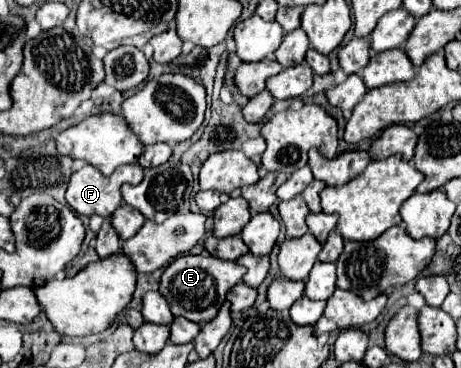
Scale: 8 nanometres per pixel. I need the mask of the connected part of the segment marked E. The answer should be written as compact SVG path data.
M181 255L171 261L159 279L159 291L167 299L173 315L187 317L199 325L213 319L225 301L225 295L245 275L245 267L235 261L223 261L211 255Z

